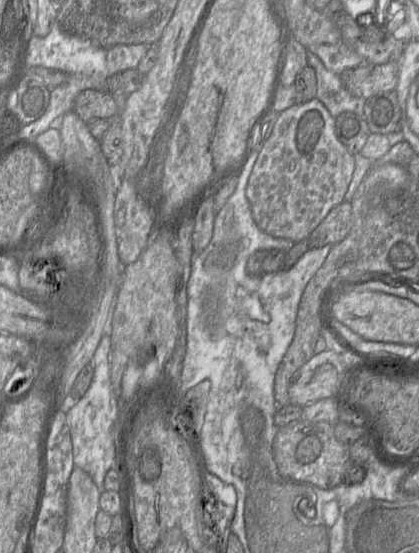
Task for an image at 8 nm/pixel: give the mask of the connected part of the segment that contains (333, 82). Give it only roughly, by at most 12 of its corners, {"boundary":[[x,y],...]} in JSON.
{"boundary":[[311,51],[316,99],[334,118],[343,112],[363,116],[366,99],[352,95],[340,75]]}

